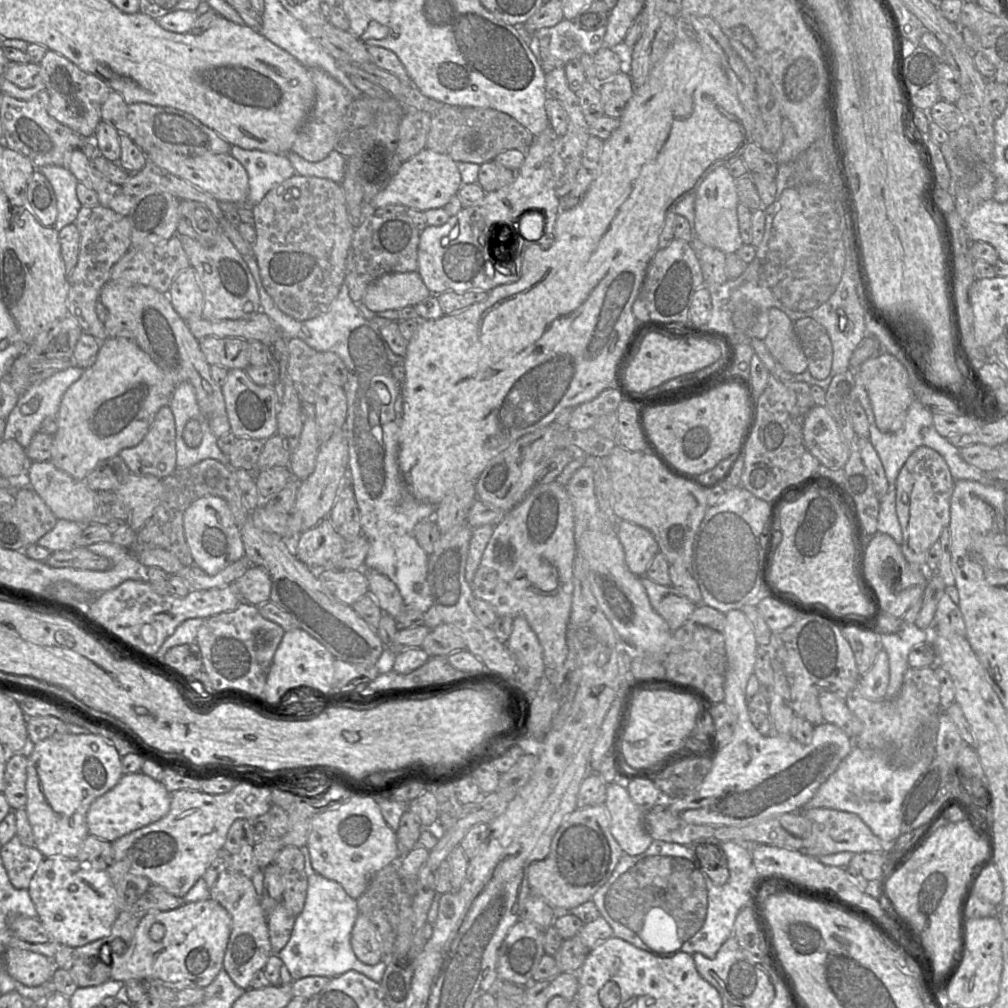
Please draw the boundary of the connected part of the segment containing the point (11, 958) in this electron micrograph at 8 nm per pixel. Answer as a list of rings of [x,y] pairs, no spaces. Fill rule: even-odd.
[[[11,947],[3,954],[4,968],[16,981],[29,987],[35,987],[51,980],[55,964],[46,956]]]

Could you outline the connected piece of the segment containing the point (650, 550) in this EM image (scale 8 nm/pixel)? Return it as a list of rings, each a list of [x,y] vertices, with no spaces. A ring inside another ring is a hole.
[[[624,520],[616,522],[616,532],[629,570],[639,577],[645,576],[648,566],[659,552],[653,534],[642,526]]]

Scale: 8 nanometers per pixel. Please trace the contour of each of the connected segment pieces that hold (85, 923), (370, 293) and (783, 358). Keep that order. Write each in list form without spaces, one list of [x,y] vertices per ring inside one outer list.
[[[44,858],[27,890],[50,940],[58,944],[79,947],[108,936],[119,913],[117,891],[107,871],[85,867],[76,858]]]
[[[417,271],[388,273],[373,281],[361,302],[374,312],[415,306],[431,292]]]
[[[777,308],[769,309],[770,328],[764,338],[772,356],[792,374],[801,374],[808,369],[804,354],[795,331],[795,322]]]

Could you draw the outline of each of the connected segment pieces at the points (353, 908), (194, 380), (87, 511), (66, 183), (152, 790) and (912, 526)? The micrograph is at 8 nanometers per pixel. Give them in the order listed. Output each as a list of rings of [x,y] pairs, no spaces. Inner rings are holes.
[[[306,845],[300,847],[304,855],[307,876],[307,895],[302,912],[295,917],[293,931],[287,945],[277,956],[287,967],[293,980],[306,976],[326,976],[333,978],[354,970],[368,978],[380,982],[386,969],[386,962],[375,965],[362,963],[351,947],[351,931],[359,915],[356,900],[351,898],[343,887],[318,874],[312,867]]]
[[[109,280],[101,289],[98,301],[108,311],[103,323],[109,337],[125,337],[135,342],[174,385],[190,383],[211,432],[217,438],[231,433],[222,388],[211,377],[210,365],[200,349],[199,340],[174,310],[167,294],[149,286]]]
[[[52,461],[31,462],[26,476],[27,485],[41,497],[57,520],[63,519],[78,524],[92,522],[96,510],[96,492],[91,490],[84,481],[75,480],[57,468]]]
[[[43,166],[39,169],[51,183],[57,200],[57,219],[53,228],[60,231],[63,227],[75,223],[82,206],[76,194],[77,178],[60,166]]]
[[[140,771],[125,774],[113,788],[91,803],[86,814],[88,832],[90,835],[112,843],[164,817],[169,811],[170,802],[171,793],[162,782]]]
[[[925,446],[919,447],[899,471],[893,487],[893,506],[901,526],[901,551],[908,563],[925,567],[928,550],[948,527],[954,485],[943,457]]]

